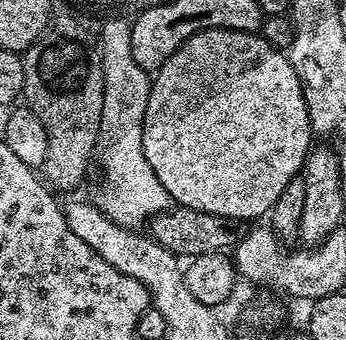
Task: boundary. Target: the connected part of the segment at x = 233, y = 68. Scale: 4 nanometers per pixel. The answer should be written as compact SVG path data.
M202 30L200 34L195 34L180 50L173 52L173 56L169 56L169 60L165 60L165 64L160 70L154 71L151 79L151 91L149 92L149 104L145 104L143 147L145 148L145 160L149 160L153 172L157 172L157 180L161 180L161 184L165 184L165 192L169 192L172 203L188 206L201 212L209 212L217 216L229 216L240 220L259 218L262 214L263 217L270 215L274 202L284 191L285 186L294 177L301 174L307 161L307 155L313 149L311 121L305 104L303 85L293 68L290 57L284 51L271 46L266 39L255 32Z

